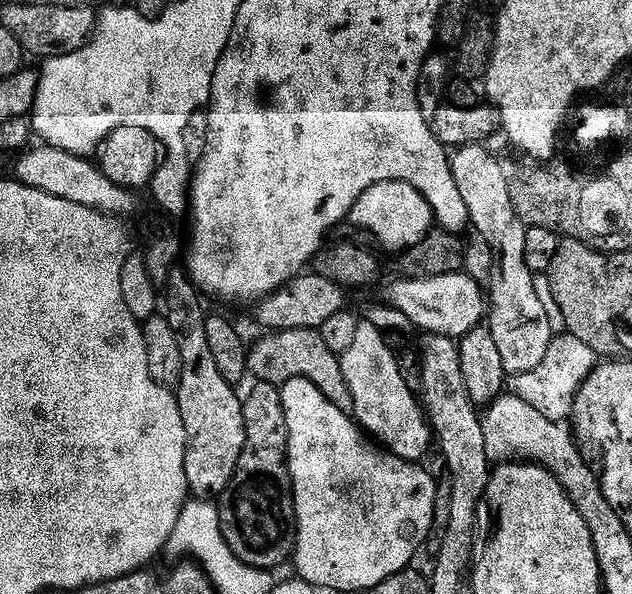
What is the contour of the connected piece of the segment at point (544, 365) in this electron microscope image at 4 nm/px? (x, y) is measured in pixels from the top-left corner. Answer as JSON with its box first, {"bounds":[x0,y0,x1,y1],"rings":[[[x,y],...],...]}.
{"bounds":[512,333,599,424],"rings":[[[569,333],[555,334],[548,345],[548,353],[544,353],[544,361],[540,361],[536,369],[513,376],[512,393],[520,397],[520,401],[528,401],[528,405],[532,405],[532,409],[537,409],[543,417],[548,417],[548,421],[565,424],[573,416],[574,403],[578,400],[586,378],[599,362],[598,354],[588,349],[580,337]]]}

